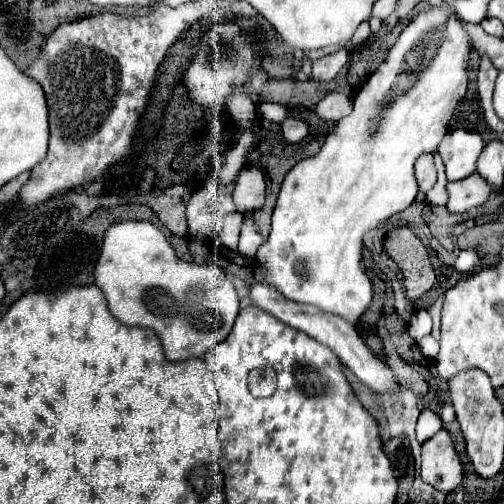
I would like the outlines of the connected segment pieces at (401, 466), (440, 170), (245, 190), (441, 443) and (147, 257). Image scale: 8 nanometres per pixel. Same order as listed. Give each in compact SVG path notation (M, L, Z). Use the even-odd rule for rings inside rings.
M399 435L383 445L383 451L391 459L391 465L395 469L397 481L405 481L413 485L413 457L411 457L411 447L407 435Z
M435 153L435 167L437 167L437 183L435 183L433 189L425 195L425 199L427 199L431 205L445 205L445 203L447 203L447 191L445 191L447 177L445 177L445 167L443 167L443 163L441 163L439 153Z
M245 167L237 177L235 187L235 205L239 213L257 211L265 201L265 175L261 167Z
M445 429L421 445L421 479L441 493L453 493L463 481L463 463Z
M127 221L109 227L103 239L101 257L95 267L95 285L99 285L109 301L111 313L125 325L141 325L151 327L159 335L163 343L163 351L169 361L185 361L191 357L203 357L211 351L219 341L223 341L239 315L239 295L233 283L225 277L223 269L209 263L187 263L181 261L165 235L149 221ZM189 291L199 295L197 303L187 303L185 297Z

